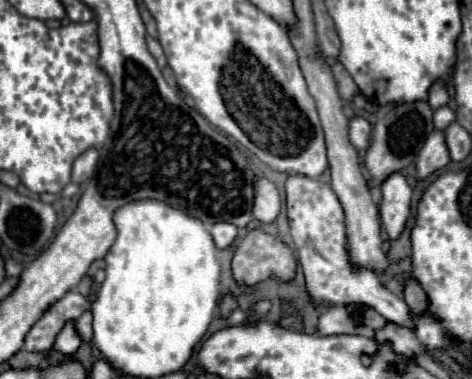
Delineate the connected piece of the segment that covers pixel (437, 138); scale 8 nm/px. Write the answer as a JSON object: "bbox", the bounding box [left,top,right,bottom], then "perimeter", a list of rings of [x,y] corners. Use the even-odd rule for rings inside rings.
{"bbox":[416,132,450,180],"perimeter":[[[432,132],[430,138],[424,142],[422,150],[418,152],[418,162],[416,162],[416,176],[418,180],[424,180],[432,172],[446,168],[450,162],[450,154],[446,150],[444,134],[442,132]]]}

